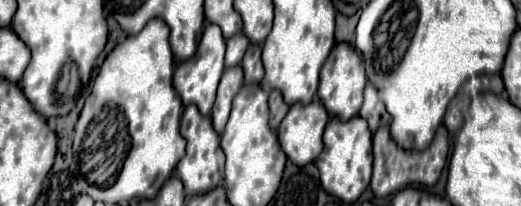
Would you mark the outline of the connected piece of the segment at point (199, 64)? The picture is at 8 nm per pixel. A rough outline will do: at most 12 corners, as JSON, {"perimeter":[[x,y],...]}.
{"perimeter":[[206,23],[198,55],[178,63],[174,89],[210,115],[226,41]]}

